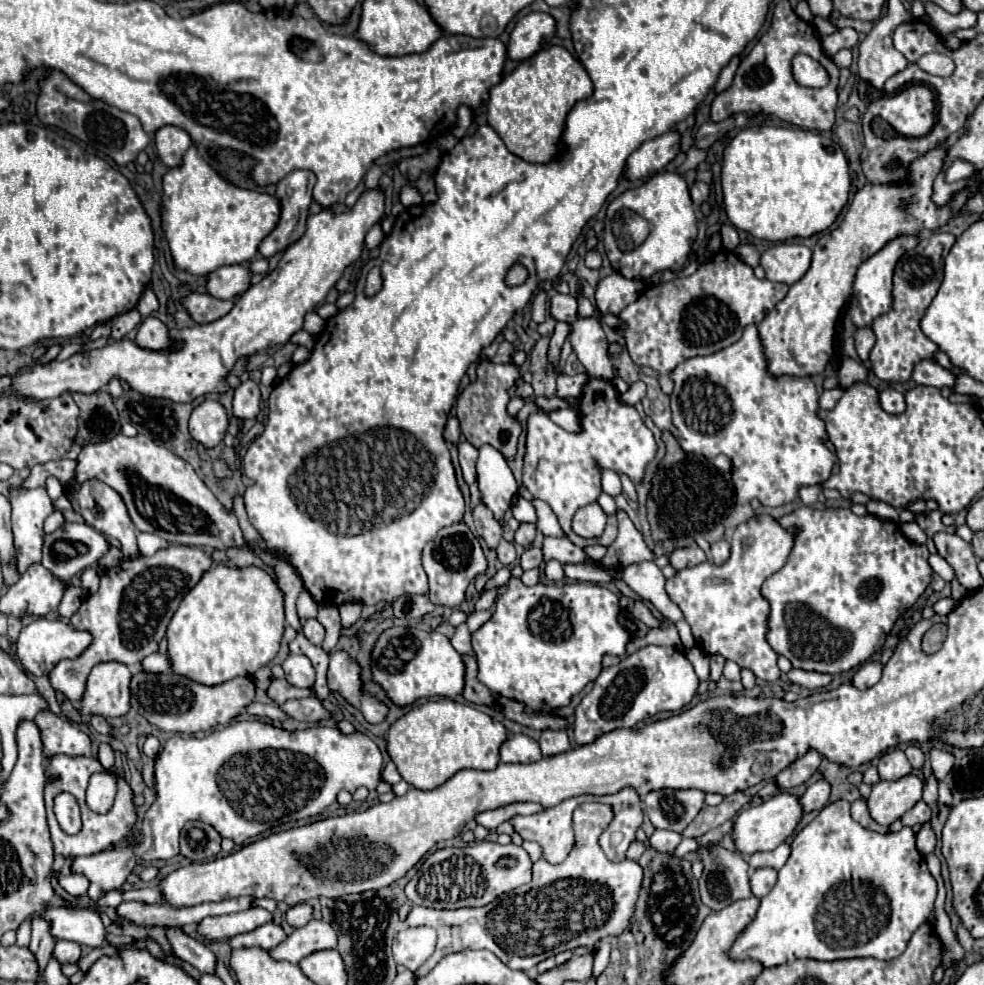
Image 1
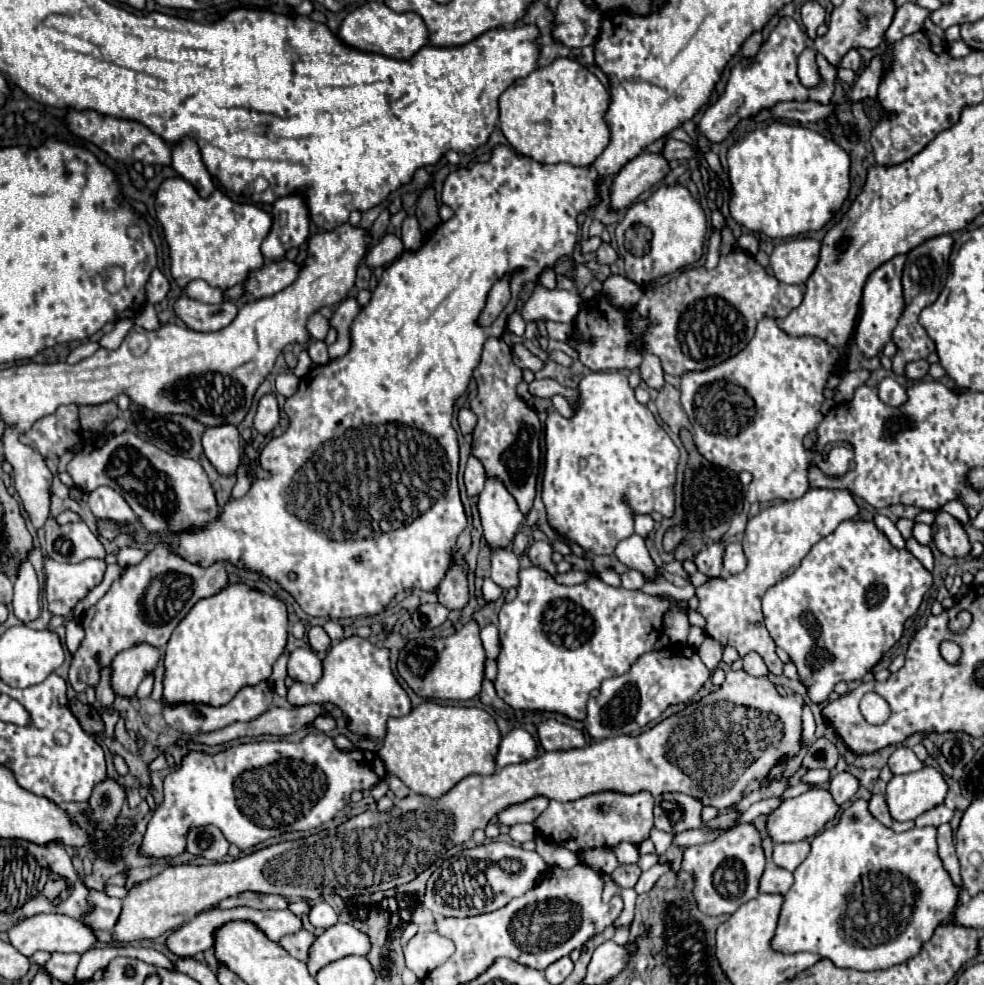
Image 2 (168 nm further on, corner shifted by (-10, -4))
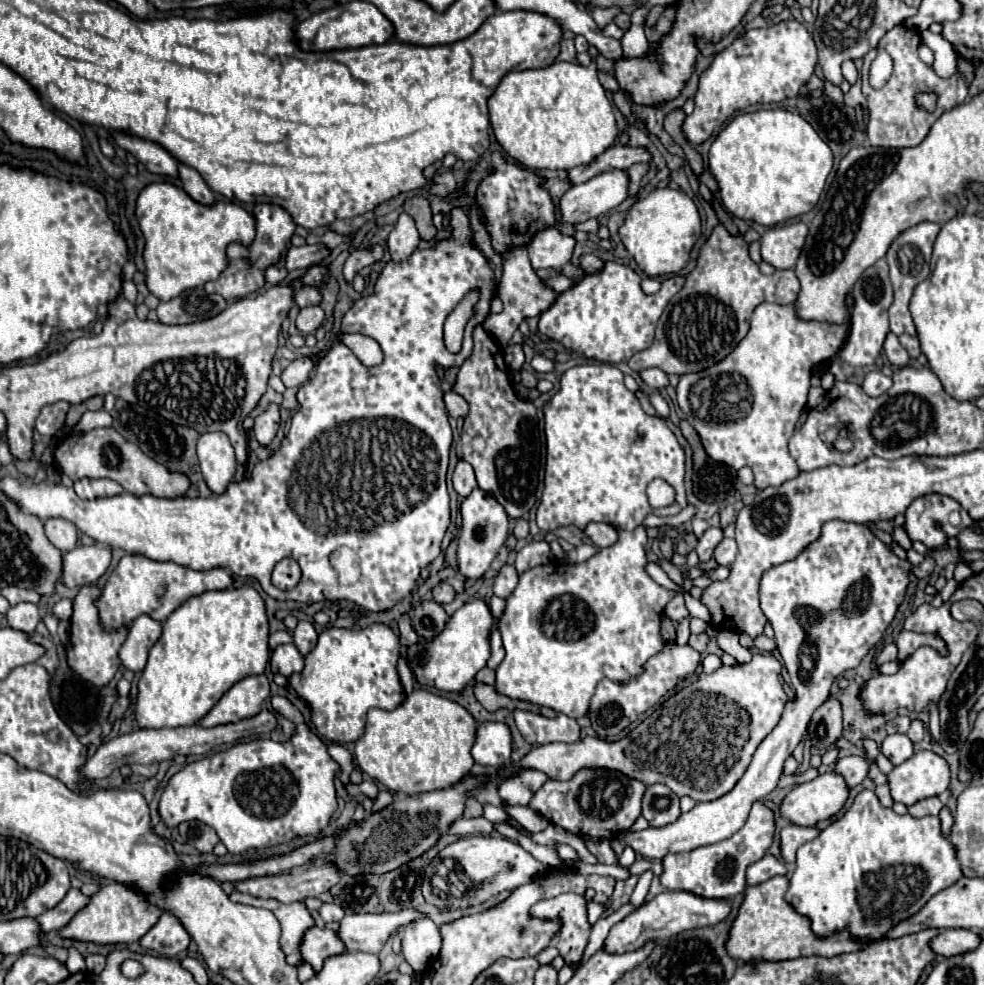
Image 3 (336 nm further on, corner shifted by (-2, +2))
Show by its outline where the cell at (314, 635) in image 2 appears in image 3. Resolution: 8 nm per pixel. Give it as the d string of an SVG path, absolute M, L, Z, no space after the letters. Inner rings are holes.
M299 621L299 625L293 631L293 643L299 649L301 655L307 655L315 643L317 643L317 631L309 621Z

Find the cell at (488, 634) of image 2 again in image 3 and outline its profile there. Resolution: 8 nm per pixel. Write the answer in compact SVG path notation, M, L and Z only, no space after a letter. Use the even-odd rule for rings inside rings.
M497 629L491 631L491 659L487 661L487 667L489 669L497 669L499 663L503 661L505 657L505 649L503 649L503 643L501 643L501 633Z

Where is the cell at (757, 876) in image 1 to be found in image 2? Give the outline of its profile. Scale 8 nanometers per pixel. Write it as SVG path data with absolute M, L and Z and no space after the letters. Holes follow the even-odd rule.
M767 867L761 883L759 883L759 891L761 893L777 893L777 895L785 895L789 891L789 887L793 885L793 873L787 869L779 869L779 867Z

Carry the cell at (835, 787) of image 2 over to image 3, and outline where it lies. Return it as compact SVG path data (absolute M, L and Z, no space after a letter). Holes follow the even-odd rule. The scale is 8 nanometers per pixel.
M849 755L849 757L843 757L837 761L837 767L835 771L839 771L845 779L847 779L847 787L855 787L859 785L867 773L869 773L869 763L865 757L859 757L859 755Z

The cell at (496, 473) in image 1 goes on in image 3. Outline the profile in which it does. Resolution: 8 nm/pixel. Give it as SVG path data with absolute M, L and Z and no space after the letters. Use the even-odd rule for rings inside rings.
M477 487L461 503L461 519L463 519L463 525L457 537L457 567L459 567L459 573L463 573L467 579L479 579L489 569L491 561L495 559L495 555L499 553L499 549L507 539L509 517L491 495L487 495L485 491L479 491Z

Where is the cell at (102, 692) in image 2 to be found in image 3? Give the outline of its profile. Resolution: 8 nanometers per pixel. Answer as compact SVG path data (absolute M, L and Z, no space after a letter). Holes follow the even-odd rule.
M85 585L79 589L77 597L73 599L73 617L71 617L71 629L69 629L67 663L75 673L79 673L89 683L95 683L97 687L105 687L113 679L113 675L117 673L117 669L121 665L119 649L127 639L129 625L123 625L117 631L105 631L101 621L99 621L99 609L95 605L99 595L101 595L99 585Z

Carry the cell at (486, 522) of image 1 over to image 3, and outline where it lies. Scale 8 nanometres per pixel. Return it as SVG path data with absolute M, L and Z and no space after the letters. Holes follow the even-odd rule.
M503 565L499 575L495 577L495 585L493 585L495 595L501 597L501 599L507 599L515 591L517 581L519 581L519 573L515 571L515 567L513 565Z

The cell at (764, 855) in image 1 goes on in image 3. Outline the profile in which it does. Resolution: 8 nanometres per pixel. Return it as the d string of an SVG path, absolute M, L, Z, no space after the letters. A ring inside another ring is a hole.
M787 825L781 829L781 853L787 865L795 863L795 853L797 849L815 839L821 831L817 827L801 827L801 825Z

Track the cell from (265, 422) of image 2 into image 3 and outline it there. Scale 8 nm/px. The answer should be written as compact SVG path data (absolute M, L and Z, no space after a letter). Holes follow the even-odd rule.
M269 405L265 413L261 413L255 419L255 427L253 427L253 435L259 441L259 445L267 447L279 429L279 407L277 405Z

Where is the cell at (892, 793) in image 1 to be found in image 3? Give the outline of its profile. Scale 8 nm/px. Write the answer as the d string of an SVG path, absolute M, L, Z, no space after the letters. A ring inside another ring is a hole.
M921 749L911 759L897 765L887 777L893 801L901 801L909 807L947 791L949 775L949 763L941 755Z

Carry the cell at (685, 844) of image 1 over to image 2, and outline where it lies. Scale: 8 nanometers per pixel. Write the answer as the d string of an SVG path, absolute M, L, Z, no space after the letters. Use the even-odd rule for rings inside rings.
M665 861L665 863L657 863L657 865L653 865L649 871L643 871L643 873L641 873L641 879L637 881L635 891L637 891L637 893L645 893L645 891L649 891L649 889L657 883L657 879L659 879L661 875L669 873L669 871L671 871L671 861Z

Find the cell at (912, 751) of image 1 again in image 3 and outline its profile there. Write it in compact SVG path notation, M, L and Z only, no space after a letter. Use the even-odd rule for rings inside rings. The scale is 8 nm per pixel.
M911 719L911 727L909 727L907 735L909 735L909 739L911 739L913 743L923 741L923 737L925 737L925 725L923 725L923 721L919 721L919 719Z

